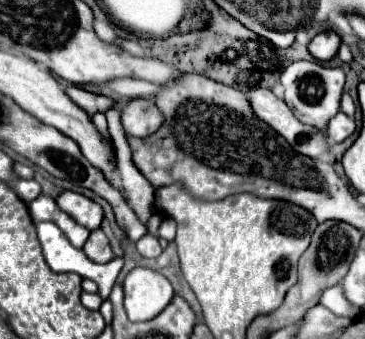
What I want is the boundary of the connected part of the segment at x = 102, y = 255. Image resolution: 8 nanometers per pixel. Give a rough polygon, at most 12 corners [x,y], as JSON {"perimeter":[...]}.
{"perimeter":[[101,229],[91,233],[83,251],[101,263],[115,259],[109,239]]}

